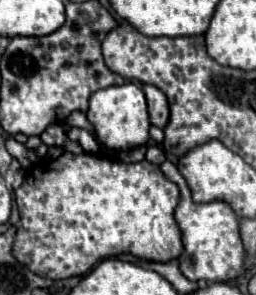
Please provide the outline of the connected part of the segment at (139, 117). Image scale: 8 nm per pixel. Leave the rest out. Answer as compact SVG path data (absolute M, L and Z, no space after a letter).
M124 82L122 86L110 86L110 88L94 92L90 96L90 108L86 116L94 124L98 140L106 148L128 150L128 148L146 144L150 138L148 134L150 118L148 118L148 108L146 108L146 96L144 96L144 90L134 82Z

